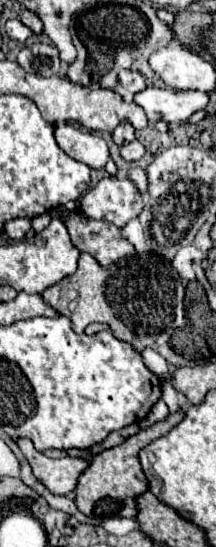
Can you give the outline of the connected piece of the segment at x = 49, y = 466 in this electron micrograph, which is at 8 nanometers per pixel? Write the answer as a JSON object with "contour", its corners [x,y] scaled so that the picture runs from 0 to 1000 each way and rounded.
{"contour":[[[134,801],[79,804],[97,826],[134,841],[153,867],[245,899],[245,903],[329,903],[356,892],[356,874],[412,856],[412,841],[394,837],[218,837],[171,826]]]}

